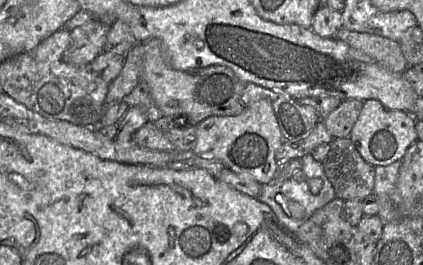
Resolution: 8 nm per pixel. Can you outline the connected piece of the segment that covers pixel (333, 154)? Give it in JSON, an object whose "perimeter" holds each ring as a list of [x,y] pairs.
{"perimeter":[[[349,137],[332,140],[322,165],[336,198],[363,201],[373,193],[374,167],[361,157]]]}

